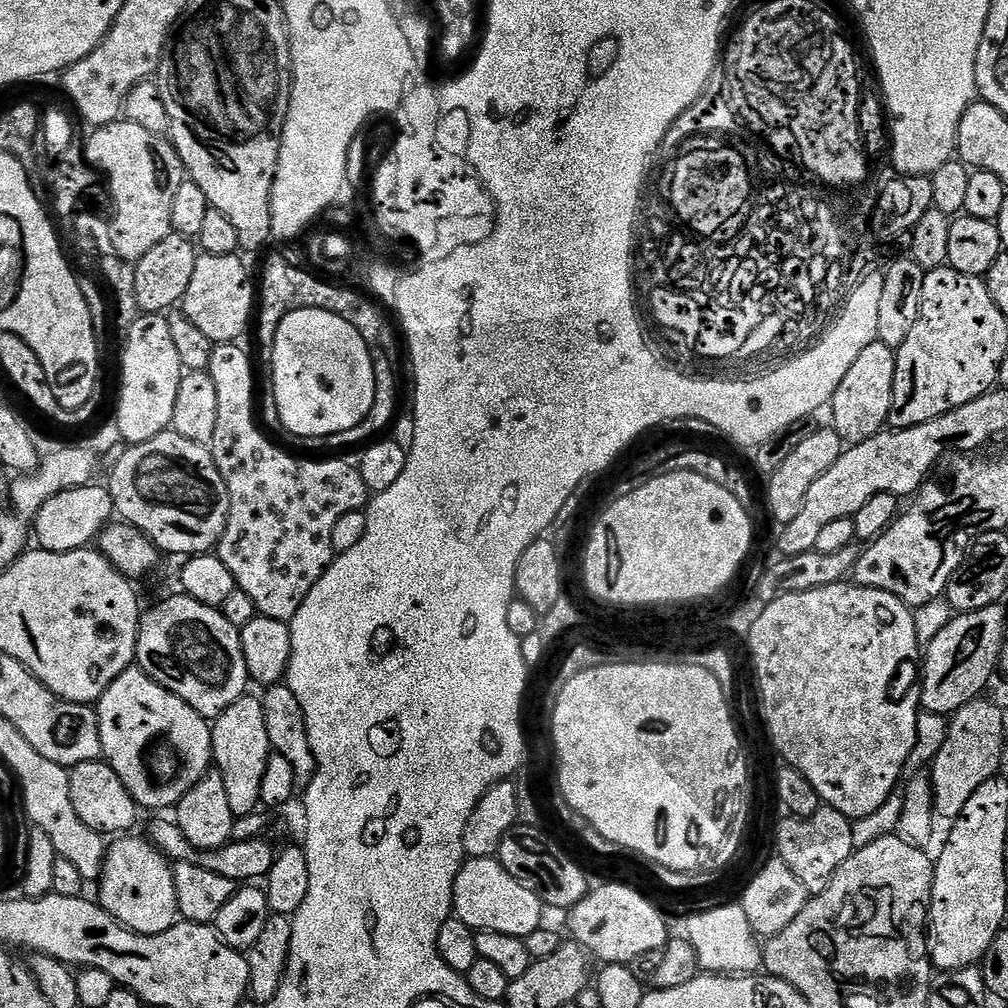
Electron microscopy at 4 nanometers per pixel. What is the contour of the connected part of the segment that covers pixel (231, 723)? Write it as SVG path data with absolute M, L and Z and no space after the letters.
M252 695L240 696L212 724L214 768L222 774L222 782L226 782L230 810L237 817L250 814L261 807L262 773L266 770L268 757L273 753L270 734L266 734L264 701L259 695Z

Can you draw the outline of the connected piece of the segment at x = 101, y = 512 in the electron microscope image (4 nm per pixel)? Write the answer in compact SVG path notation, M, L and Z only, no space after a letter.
M90 483L86 487L76 487L59 491L39 508L33 520L34 540L37 547L48 553L70 553L91 545L115 515L113 498L105 485Z

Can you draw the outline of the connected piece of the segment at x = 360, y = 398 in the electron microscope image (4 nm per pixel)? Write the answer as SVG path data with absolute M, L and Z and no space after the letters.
M294 310L282 318L276 331L276 341L270 350L272 356L272 396L276 399L276 412L280 415L280 424L300 440L322 438L330 434L342 434L354 430L370 414L374 406L376 379L374 378L373 349L367 340L338 314L326 310Z

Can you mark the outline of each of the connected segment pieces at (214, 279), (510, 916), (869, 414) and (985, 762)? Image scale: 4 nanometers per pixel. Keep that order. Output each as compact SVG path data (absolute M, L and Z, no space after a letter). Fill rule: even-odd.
M222 254L197 255L197 265L194 266L194 276L190 281L190 286L186 289L186 294L182 301L182 311L206 338L212 340L213 345L230 344L241 339L240 335L249 328L254 320L254 305L258 300L258 292L254 287L254 276L248 273L246 265L240 261L239 255L223 256Z
M468 858L460 867L454 882L452 906L455 919L466 922L476 932L494 930L498 934L528 937L542 926L545 905L518 878L510 875L499 859Z
M878 339L866 346L866 350L862 350L854 366L850 366L846 378L838 382L838 390L834 390L830 401L830 424L843 438L845 445L861 444L866 442L866 438L874 438L879 432L885 431L894 398L895 369L895 351Z
M977 698L962 706L948 721L948 733L942 750L932 760L930 779L933 790L935 815L951 822L962 814L966 802L970 802L974 790L982 786L1000 771L1004 760L1004 715L999 703ZM932 771L932 772L931 772Z

